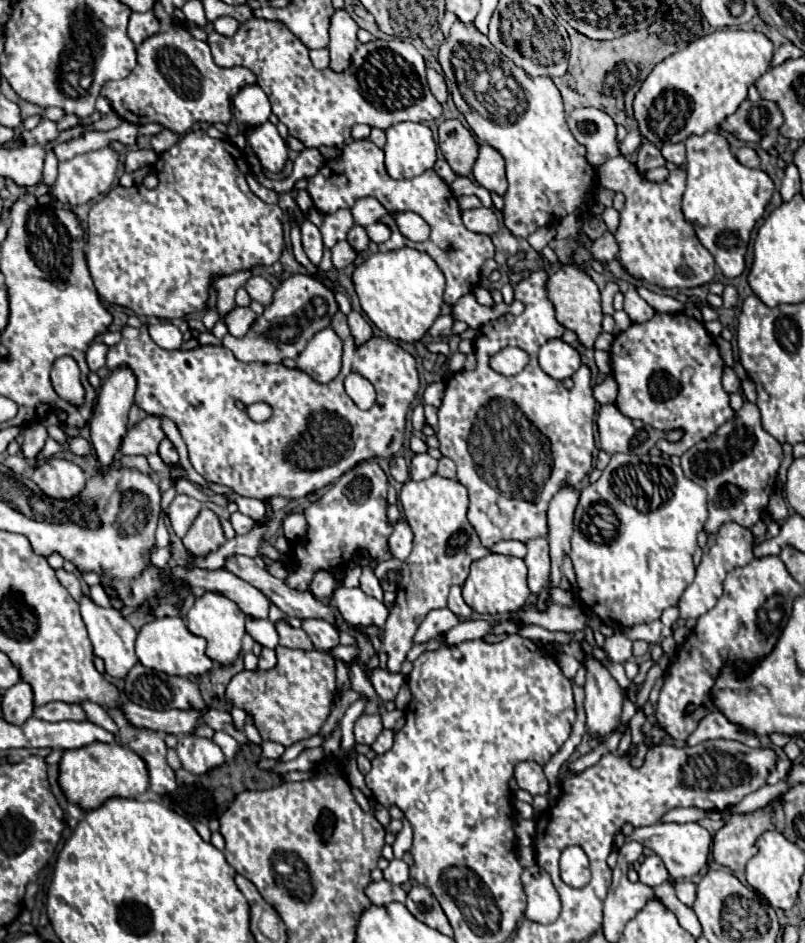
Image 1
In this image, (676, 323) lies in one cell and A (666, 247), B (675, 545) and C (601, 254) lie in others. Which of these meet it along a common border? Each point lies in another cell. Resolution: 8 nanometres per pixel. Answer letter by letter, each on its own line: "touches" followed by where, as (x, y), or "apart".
A: apart
B: touches (662, 451)
C: apart

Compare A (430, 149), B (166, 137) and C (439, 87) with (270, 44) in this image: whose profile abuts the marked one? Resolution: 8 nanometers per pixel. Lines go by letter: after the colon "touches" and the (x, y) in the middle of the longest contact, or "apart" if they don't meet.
A: touches (404, 121)
B: apart
C: touches (430, 89)

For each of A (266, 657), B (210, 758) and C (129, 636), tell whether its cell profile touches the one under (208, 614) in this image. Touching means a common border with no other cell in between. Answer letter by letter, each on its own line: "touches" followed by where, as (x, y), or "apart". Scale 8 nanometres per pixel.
A: apart
B: apart
C: apart

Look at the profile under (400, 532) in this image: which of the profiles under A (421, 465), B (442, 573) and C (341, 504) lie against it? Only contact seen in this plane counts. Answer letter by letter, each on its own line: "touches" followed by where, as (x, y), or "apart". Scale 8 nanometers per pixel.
A: apart
B: touches (412, 539)
C: touches (389, 543)

